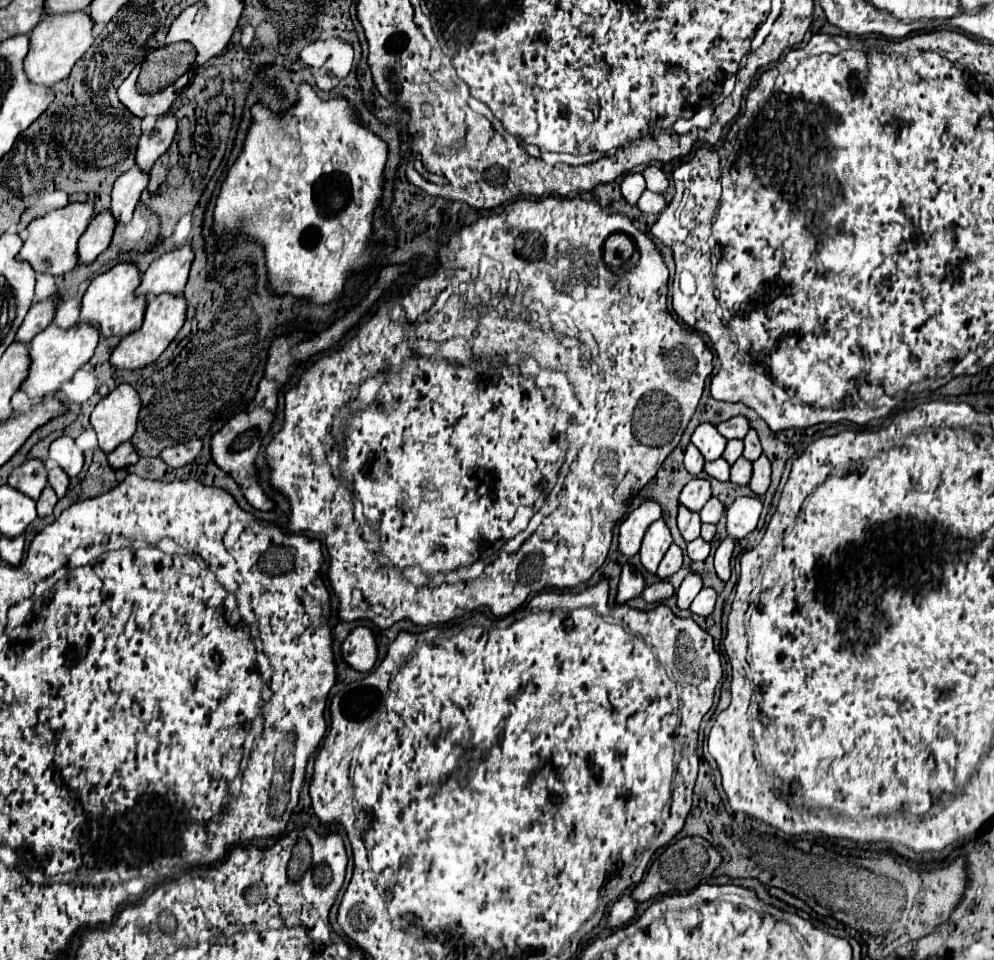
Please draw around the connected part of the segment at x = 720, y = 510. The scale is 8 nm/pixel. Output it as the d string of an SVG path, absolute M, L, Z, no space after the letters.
M710 498L704 504L704 508L700 510L700 522L702 524L716 524L722 516L724 516L724 506L716 498Z

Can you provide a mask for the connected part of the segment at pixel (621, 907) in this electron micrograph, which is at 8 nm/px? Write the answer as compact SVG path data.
M624 894L608 912L608 918L606 918L606 926L608 928L618 928L618 926L624 926L632 920L632 916L636 914L636 902L632 900L630 894Z

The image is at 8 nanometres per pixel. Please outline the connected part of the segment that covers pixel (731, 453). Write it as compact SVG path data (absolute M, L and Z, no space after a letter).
M728 440L728 444L726 444L726 450L724 450L724 454L722 454L722 458L732 466L740 456L742 456L742 448L744 448L744 444L742 444L742 440Z

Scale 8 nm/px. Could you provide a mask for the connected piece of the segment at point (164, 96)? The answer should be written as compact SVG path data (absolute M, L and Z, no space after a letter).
M132 72L118 88L118 100L124 104L124 108L136 116L136 118L146 118L146 116L164 116L172 102L180 96L180 92L190 84L192 76L182 76L178 78L172 86L158 94L140 94L136 90L136 72Z

